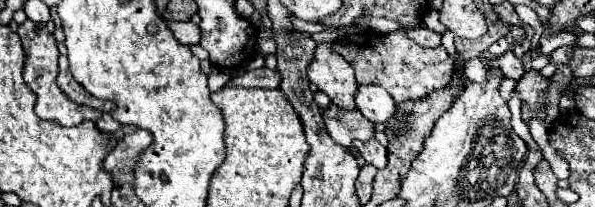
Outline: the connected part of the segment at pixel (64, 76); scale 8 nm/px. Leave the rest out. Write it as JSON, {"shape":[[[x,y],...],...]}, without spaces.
{"shape":[[[66,56],[58,58],[58,78],[56,78],[56,82],[58,82],[60,90],[76,104],[84,104],[84,106],[90,106],[90,108],[96,108],[96,110],[102,110],[102,112],[114,112],[116,110],[114,102],[98,100],[98,98],[90,96],[88,92],[84,92],[84,88],[72,78],[72,74],[68,70],[68,58]]]}

